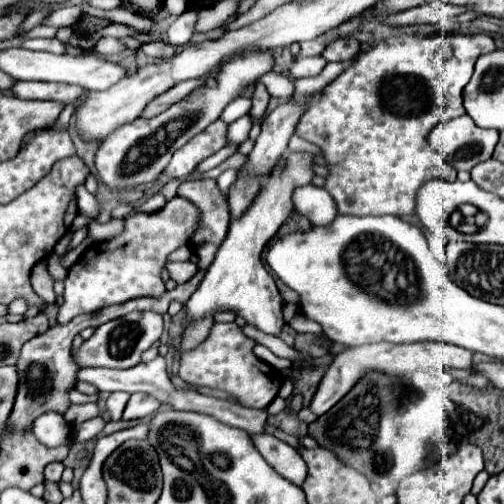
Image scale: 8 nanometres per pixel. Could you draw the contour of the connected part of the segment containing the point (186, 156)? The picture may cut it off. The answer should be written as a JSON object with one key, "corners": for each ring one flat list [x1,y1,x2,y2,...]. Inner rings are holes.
{"corners":[[220,119,212,123,208,129,204,129,200,135,190,139,184,147,180,147,168,167,164,169,164,175,168,177,186,177,194,171,194,167,204,161,206,157,214,155,226,145,226,123]]}

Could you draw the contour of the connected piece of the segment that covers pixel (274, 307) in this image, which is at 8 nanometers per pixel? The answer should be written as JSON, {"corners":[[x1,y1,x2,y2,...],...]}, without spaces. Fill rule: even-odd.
{"corners":[[306,151,288,153,272,169,272,175,268,175,262,181,260,191,256,193,252,205,238,219,232,219,228,235,220,245,216,259,208,267,198,289,188,299,186,303,188,323,204,315,214,315,216,311,230,309,236,315,240,315,248,325,254,325,262,333,268,333,268,335,282,333,284,329,282,297,276,289,272,275,266,271,262,263,262,251,268,245,268,241,276,235,276,231,292,217,294,213,292,193,296,187,312,183,312,177,314,177,312,167,314,167,312,153,306,153]]}

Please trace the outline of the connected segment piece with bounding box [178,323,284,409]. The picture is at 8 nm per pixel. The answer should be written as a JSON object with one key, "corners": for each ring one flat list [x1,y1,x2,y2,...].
{"corners":[[214,323,206,341,202,341,200,345,182,355,178,375,188,383,220,389,230,397,234,397,244,407,266,409,272,403,272,399,278,395,284,377,276,367,260,361,252,353,254,345,256,341,248,339,242,333,242,329,236,327,236,323]]}

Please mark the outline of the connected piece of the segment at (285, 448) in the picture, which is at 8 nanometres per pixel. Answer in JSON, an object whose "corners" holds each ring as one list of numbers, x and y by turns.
{"corners":[[252,435,252,441,260,455,268,461,272,469,276,469,278,475,302,487,308,477,308,465,304,463,304,459,300,459,300,453,296,449,272,435]]}

